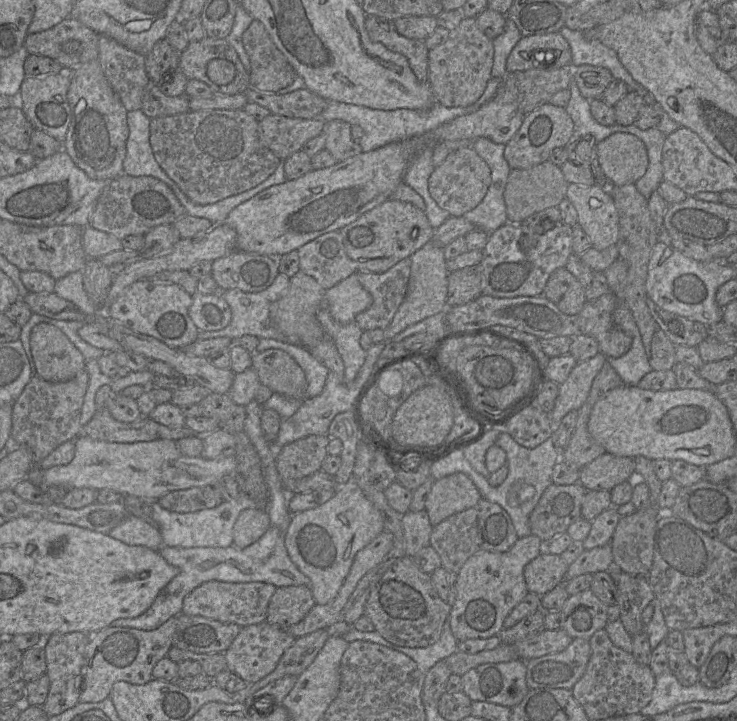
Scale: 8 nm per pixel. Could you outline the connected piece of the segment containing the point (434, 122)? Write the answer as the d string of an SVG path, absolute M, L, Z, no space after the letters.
M491 77L482 96L474 104L467 107L448 107L438 102L434 102L429 109L424 110L411 110L405 108L378 110L339 101L328 101L327 107L321 113L321 119L325 122L331 120L343 120L350 125L359 125L363 129L364 134L358 143L363 152L368 152L389 143L423 136L446 122L459 116L477 111L481 106L493 98L502 79L503 78Z

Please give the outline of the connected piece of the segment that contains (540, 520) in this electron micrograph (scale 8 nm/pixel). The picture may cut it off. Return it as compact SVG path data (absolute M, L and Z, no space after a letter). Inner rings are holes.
M579 482L549 485L529 516L531 533L543 542L565 533L574 521L581 518L585 492L586 489Z

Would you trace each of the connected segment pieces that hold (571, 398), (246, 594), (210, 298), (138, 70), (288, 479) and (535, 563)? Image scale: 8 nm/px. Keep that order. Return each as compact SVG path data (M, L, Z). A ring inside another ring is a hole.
M598 352L594 357L578 362L565 382L559 385L559 394L550 415L553 425L560 424L564 416L579 410L587 400L592 382L606 362L606 357Z
M207 581L184 598L182 613L235 623L241 627L258 624L266 620L269 601L276 589L276 586L266 582Z
M196 291L192 297L189 316L199 331L217 331L229 325L232 312L222 296Z
M99 35L98 47L98 61L103 73L126 110L141 109L144 93L151 84L151 80L146 72L145 55L125 47L106 35Z
M309 435L277 448L277 470L283 487L293 493L296 483L321 469L330 436Z
M540 553L524 567L529 592L543 596L565 581L568 566L559 555Z

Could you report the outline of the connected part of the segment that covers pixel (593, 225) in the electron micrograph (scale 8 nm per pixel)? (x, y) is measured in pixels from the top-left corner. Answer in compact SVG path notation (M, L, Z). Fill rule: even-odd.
M569 183L566 198L578 214L577 225L588 236L591 247L604 250L618 239L618 213L609 186Z

